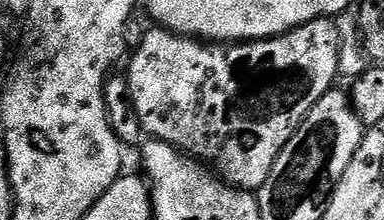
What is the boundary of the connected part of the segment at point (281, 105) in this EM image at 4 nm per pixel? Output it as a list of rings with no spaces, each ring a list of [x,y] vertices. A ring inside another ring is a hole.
[[[319,17],[280,37],[228,45],[180,37],[165,28],[151,27],[140,39],[135,54],[134,49],[130,54],[131,66],[125,70],[125,76],[131,87],[133,107],[137,107],[137,119],[141,119],[148,138],[169,143],[180,153],[198,159],[228,185],[257,191],[269,179],[277,155],[281,155],[313,103],[336,84],[335,79],[340,76],[339,48],[338,27],[330,17]]]

